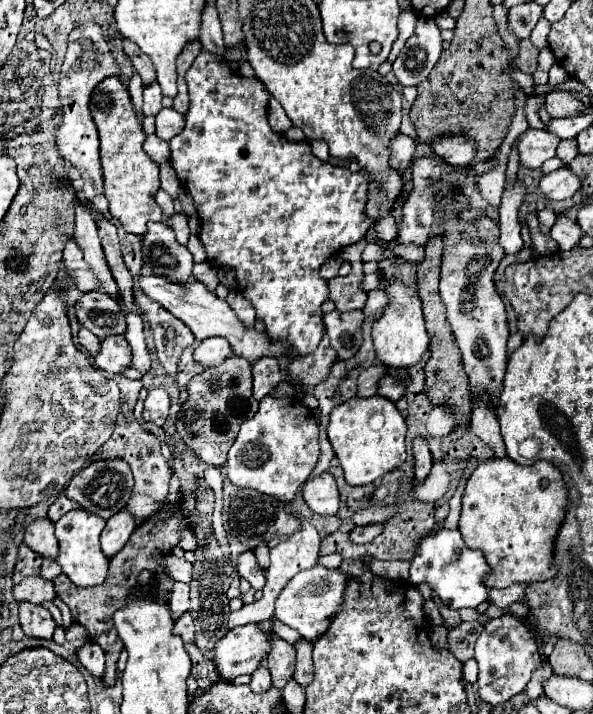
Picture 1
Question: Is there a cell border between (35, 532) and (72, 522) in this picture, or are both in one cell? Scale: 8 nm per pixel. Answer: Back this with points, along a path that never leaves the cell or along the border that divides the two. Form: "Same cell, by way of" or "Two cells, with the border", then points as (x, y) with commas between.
Two cells, with the border (55, 523), (55, 535), (59, 542), (59, 552), (57, 558), (55, 559)

